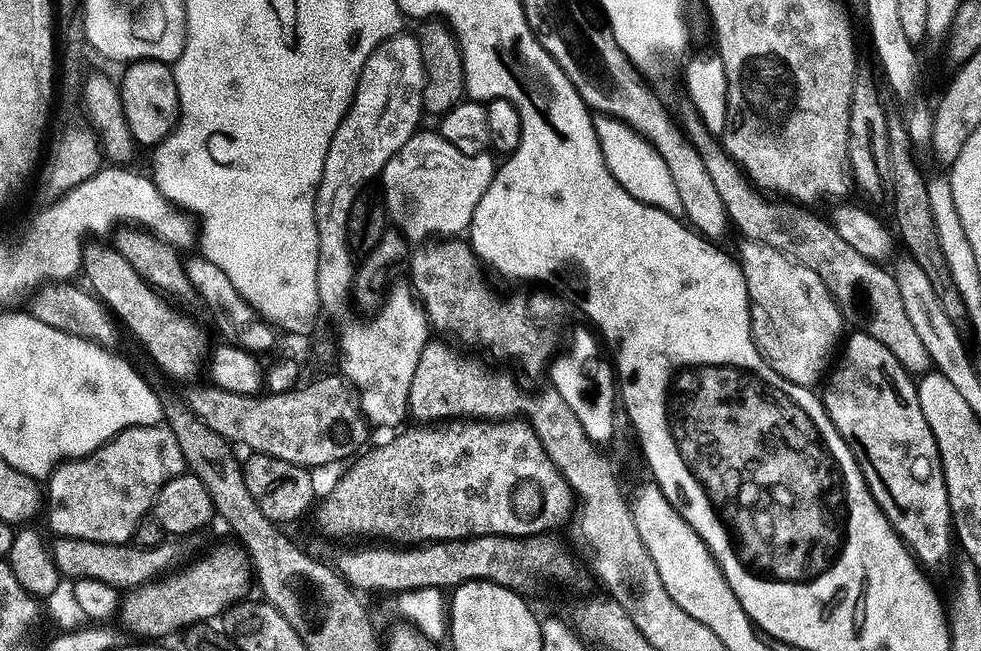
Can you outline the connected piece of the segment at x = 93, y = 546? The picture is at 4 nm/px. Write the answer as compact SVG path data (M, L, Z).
M60 538L55 542L56 568L60 571L61 577L68 579L69 576L69 581L72 582L97 580L106 582L106 586L111 588L131 590L169 575L181 563L180 548L176 545L179 543L176 542L165 542L156 548L138 548L135 543L99 544L78 538Z

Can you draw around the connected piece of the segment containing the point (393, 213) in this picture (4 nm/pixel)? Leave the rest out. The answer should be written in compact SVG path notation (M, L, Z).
M421 130L407 137L382 169L382 199L391 227L412 246L424 246L437 238L463 237L463 232L465 235L471 229L474 214L482 198L486 198L497 171L495 155L462 154L462 150L450 146L435 131Z

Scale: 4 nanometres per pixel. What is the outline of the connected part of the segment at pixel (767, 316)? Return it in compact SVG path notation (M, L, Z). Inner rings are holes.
M752 241L741 245L739 259L747 282L755 344L779 376L803 388L817 387L825 379L845 335L841 305L809 267L802 267L772 246Z

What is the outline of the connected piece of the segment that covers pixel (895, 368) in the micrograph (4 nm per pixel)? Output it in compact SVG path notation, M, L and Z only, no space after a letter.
M860 330L850 336L842 348L844 357L840 356L835 361L823 385L824 409L830 414L838 434L842 434L846 446L850 446L866 478L868 489L874 494L878 506L884 511L894 530L911 548L920 567L935 574L942 571L948 563L953 563L954 521L938 442L934 438L934 430L930 430L930 422L926 422L926 414L922 414L917 381L898 362L898 358L894 358L894 354L890 354L890 350L886 350L886 346L882 346L882 342L878 342L878 338L874 338L868 331Z

